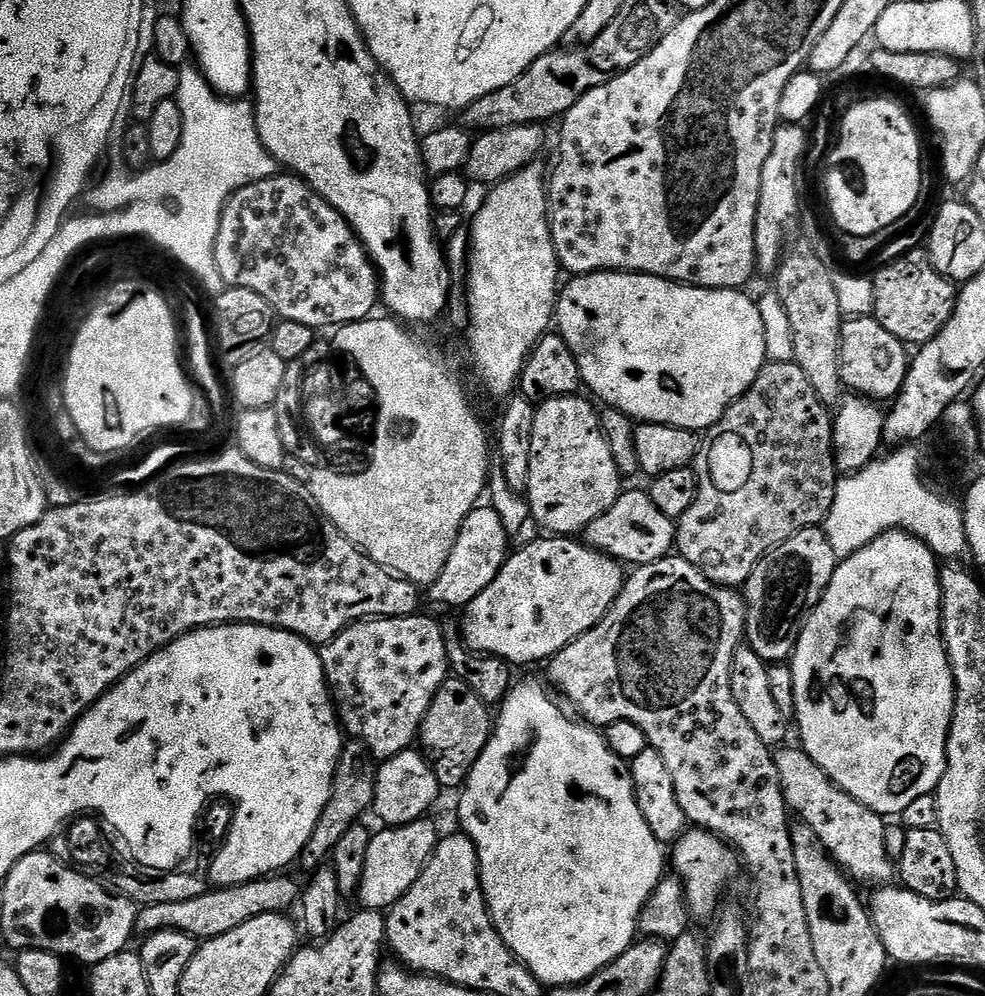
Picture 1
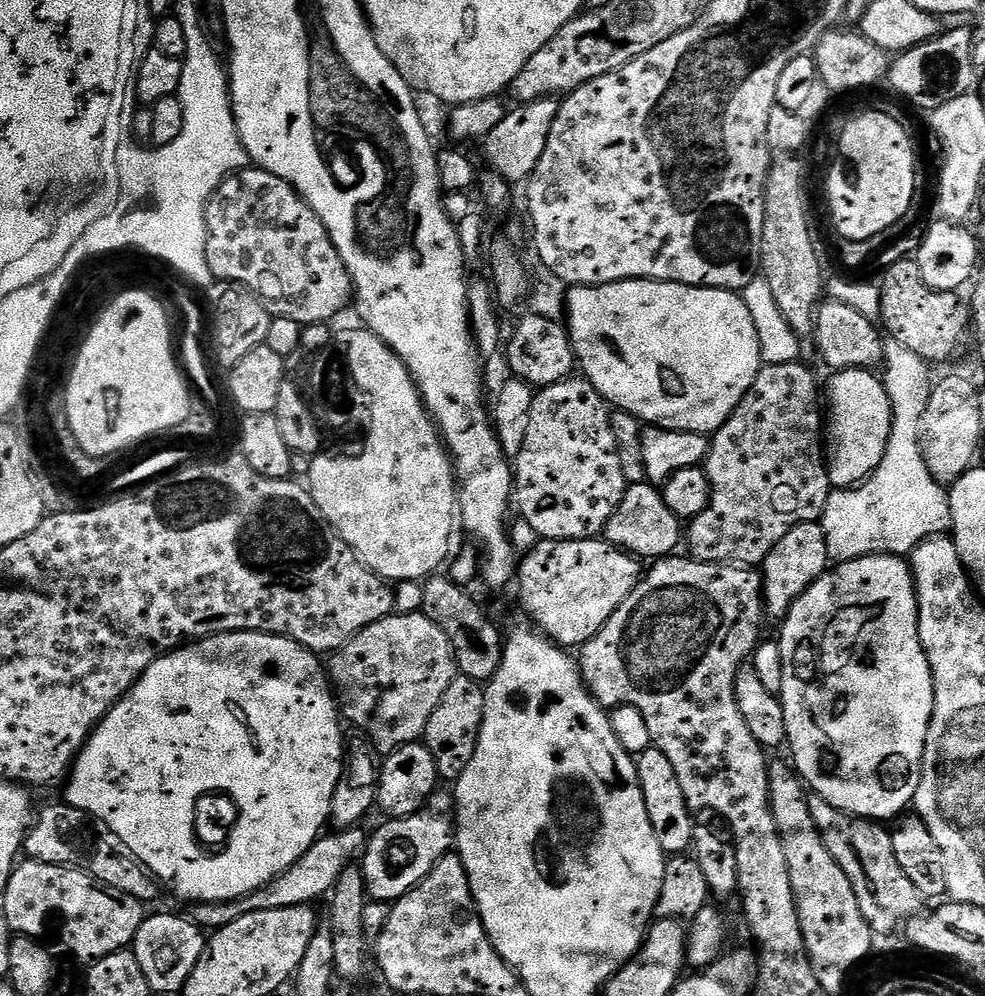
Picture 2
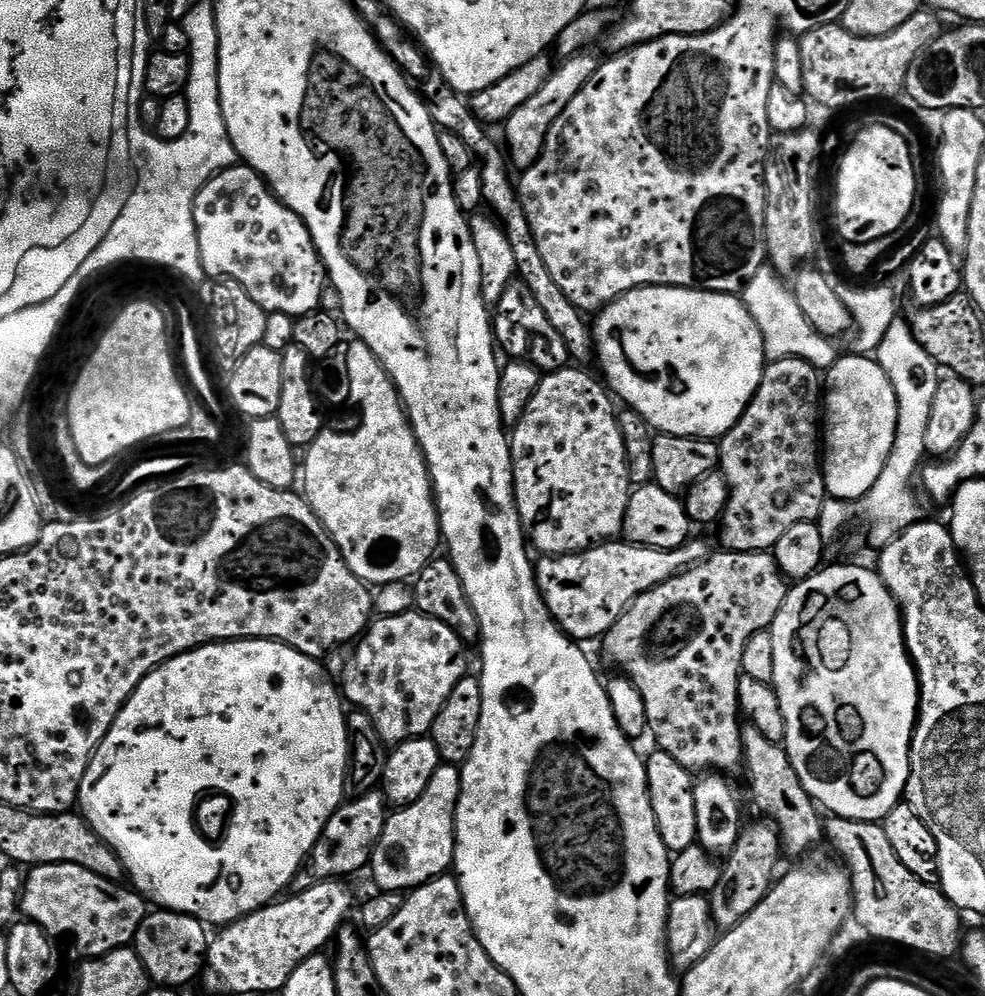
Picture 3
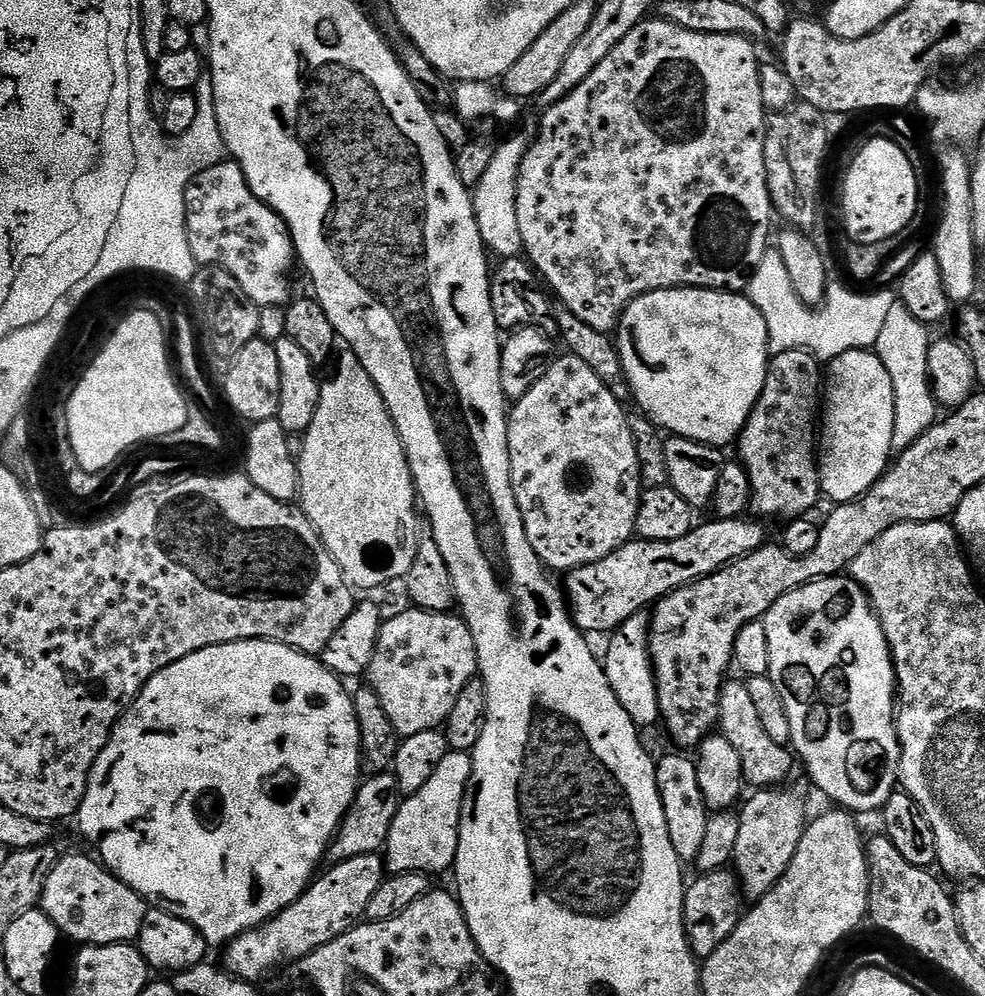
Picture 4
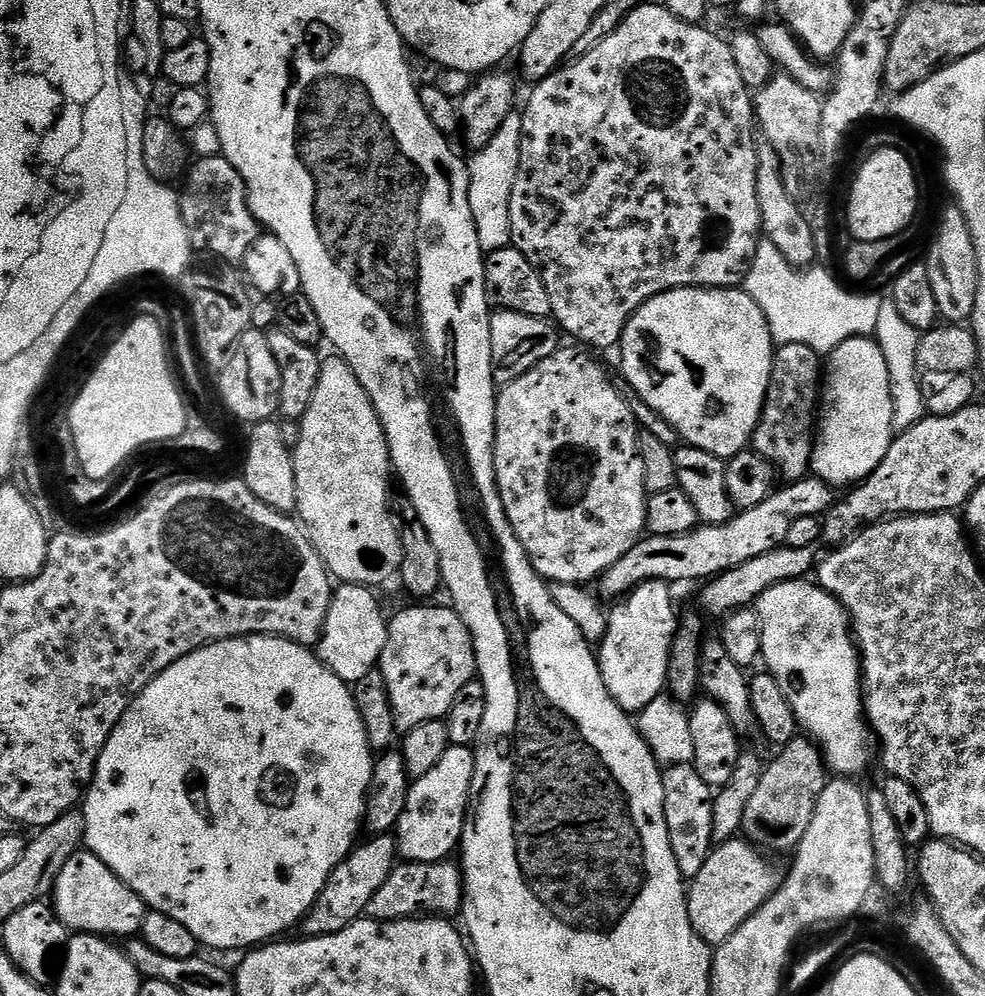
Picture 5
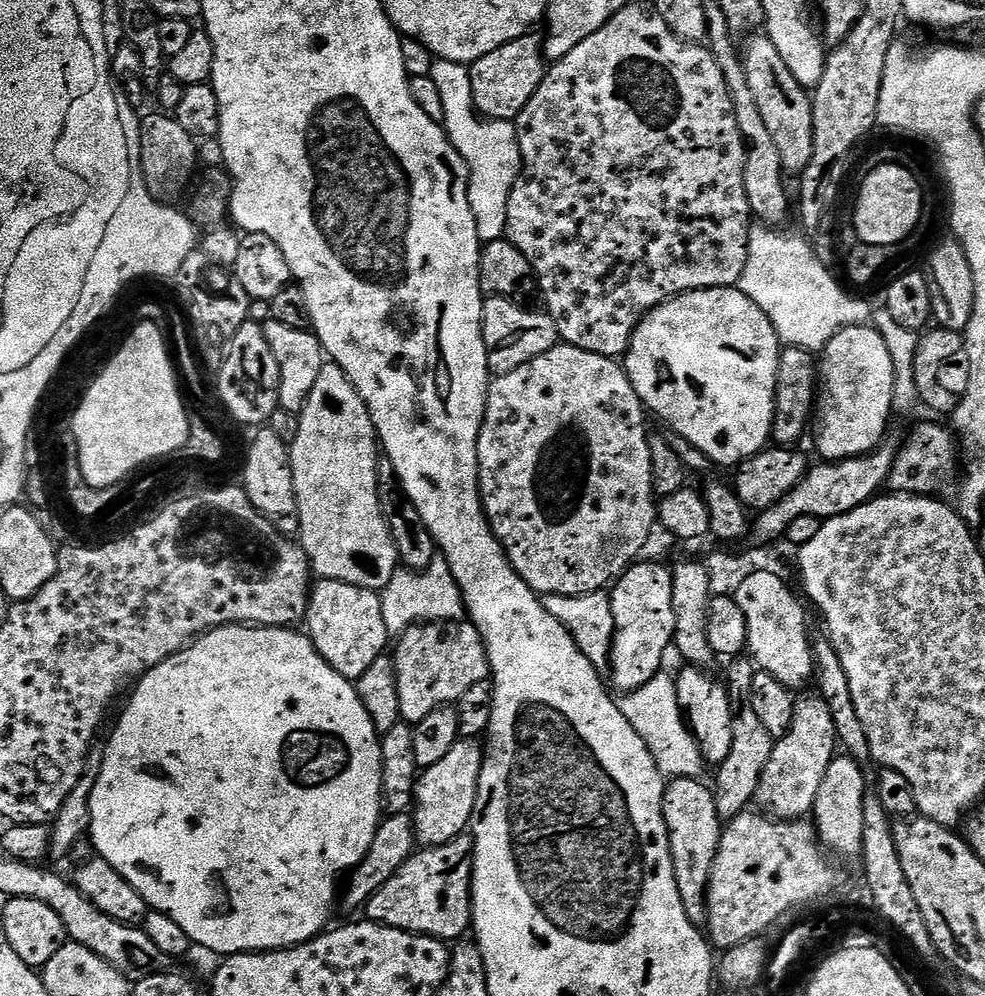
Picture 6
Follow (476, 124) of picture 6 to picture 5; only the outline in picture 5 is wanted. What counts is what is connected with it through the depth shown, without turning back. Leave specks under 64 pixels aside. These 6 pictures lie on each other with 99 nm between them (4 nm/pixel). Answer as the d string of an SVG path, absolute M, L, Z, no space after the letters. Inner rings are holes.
M514 110L502 122L502 130L490 142L490 146L473 151L467 161L470 178L470 214L474 214L474 226L478 230L478 242L484 253L502 250L512 243L510 230L510 194L514 194L514 182L520 165L522 142L522 115Z

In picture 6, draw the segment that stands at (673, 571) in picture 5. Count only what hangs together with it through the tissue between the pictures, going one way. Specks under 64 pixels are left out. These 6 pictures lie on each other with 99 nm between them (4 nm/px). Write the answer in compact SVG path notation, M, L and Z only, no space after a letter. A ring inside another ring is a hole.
M892 430L885 435L873 452L868 452L865 456L829 460L819 462L820 464L813 463L808 473L802 478L802 482L798 482L798 486L794 486L794 490L790 490L790 494L786 494L782 502L770 506L755 517L754 536L756 532L756 540L761 545L770 544L787 533L790 522L803 518L806 514L823 522L846 514L871 500L885 487L890 470L894 466L894 458L900 453L901 443L902 436Z

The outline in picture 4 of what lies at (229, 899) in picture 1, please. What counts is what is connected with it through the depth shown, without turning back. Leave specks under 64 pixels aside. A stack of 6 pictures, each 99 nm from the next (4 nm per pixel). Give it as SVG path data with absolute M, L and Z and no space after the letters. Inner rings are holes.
M391 771L367 777L357 787L356 796L352 799L351 806L348 807L344 821L340 823L340 828L328 844L327 863L329 865L341 864L350 858L383 853L384 843L387 842L390 834L390 826L394 822L394 814L398 814L401 803L402 793Z

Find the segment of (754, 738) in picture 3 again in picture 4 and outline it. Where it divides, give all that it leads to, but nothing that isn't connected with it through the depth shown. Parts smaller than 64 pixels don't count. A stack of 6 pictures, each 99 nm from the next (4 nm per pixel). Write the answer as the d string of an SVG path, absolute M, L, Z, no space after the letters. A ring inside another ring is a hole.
M725 679L718 698L718 732L725 736L738 750L738 758L742 758L742 774L745 781L753 789L771 788L785 783L784 780L792 772L794 756L785 745L772 741L769 732L762 727L762 721L750 699L750 690L743 679Z

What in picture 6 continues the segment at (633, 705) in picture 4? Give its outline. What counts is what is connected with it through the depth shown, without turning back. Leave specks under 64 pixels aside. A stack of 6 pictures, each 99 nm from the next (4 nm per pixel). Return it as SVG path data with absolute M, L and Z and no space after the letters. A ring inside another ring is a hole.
M633 563L611 585L612 613L616 632L612 635L610 673L621 693L646 686L665 667L664 655L674 644L674 590L672 573L660 564Z

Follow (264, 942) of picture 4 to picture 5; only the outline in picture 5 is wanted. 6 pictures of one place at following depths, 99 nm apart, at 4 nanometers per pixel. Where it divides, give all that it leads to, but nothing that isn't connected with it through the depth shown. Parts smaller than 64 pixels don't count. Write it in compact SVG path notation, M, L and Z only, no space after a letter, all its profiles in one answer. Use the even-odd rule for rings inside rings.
M376 834L364 845L353 847L343 862L335 868L322 890L322 894L308 911L302 921L304 936L325 936L334 934L367 913L370 898L374 898L378 886L386 882L386 878L395 870L398 863L396 837L392 834ZM361 847L361 848L360 848Z

